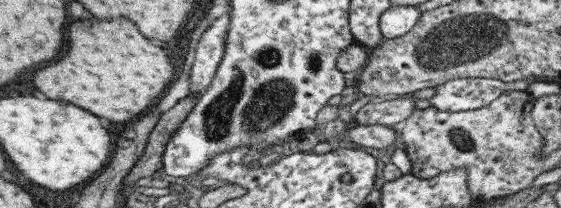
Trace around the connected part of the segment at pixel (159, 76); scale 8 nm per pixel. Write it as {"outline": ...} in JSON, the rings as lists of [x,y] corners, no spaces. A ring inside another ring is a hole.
{"outline":[[[127,18],[75,20],[67,26],[67,48],[61,58],[35,70],[33,84],[55,100],[67,100],[111,122],[130,123],[159,102],[177,70],[163,48],[153,46]]]}

